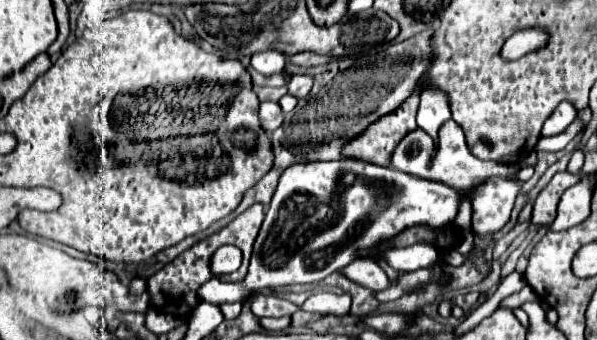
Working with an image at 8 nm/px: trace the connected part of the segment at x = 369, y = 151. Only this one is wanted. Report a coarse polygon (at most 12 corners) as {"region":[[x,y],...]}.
{"region":[[420,95],[378,119],[344,155],[390,167],[394,145],[416,129]]}

